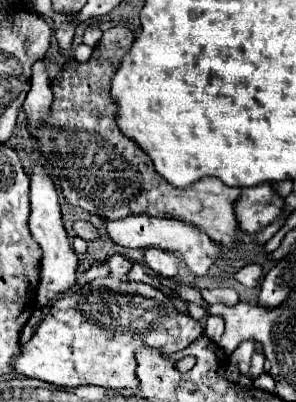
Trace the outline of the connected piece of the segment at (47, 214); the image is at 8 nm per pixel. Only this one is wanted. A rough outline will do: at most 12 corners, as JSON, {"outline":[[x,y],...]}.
{"outline":[[30,173],[30,233],[42,249],[36,305],[76,285],[78,257],[58,189]]}

